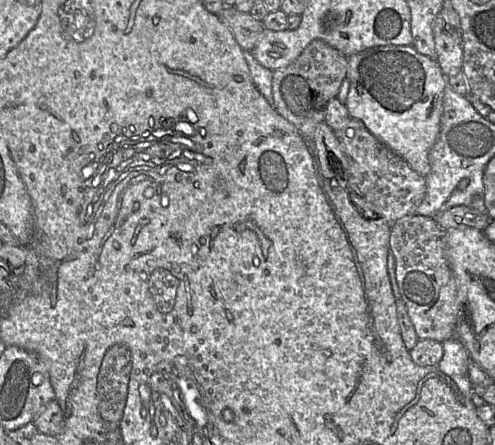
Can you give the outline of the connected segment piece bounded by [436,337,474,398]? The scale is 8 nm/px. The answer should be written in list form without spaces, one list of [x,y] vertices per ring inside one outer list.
[[[455,337],[444,341],[442,345],[443,357],[436,367],[450,377],[460,391],[467,398],[470,398],[474,388],[468,376],[470,362],[473,362],[469,352],[461,341]]]

